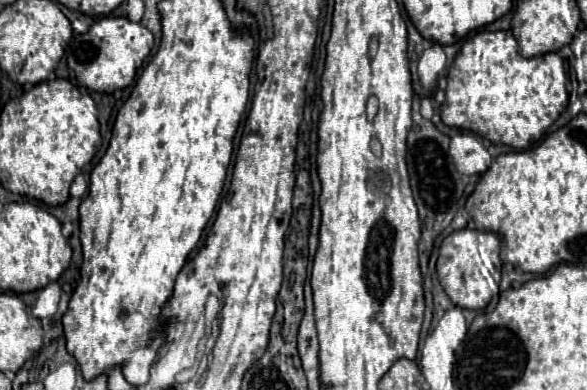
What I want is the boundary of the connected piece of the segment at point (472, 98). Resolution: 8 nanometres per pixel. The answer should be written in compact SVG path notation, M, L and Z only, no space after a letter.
M479 31L461 45L453 59L447 75L445 103L441 105L441 119L449 127L473 131L487 137L491 143L509 145L513 149L529 149L555 123L567 103L567 75L563 59L557 53L525 59L519 55L519 45L511 31Z

